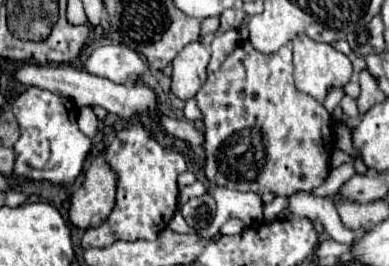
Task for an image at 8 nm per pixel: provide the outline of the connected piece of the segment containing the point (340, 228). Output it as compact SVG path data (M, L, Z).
M294 193L290 197L290 211L298 217L306 217L306 219L312 219L312 221L320 221L324 223L324 229L326 233L338 241L338 243L350 243L354 241L356 237L361 234L356 231L350 231L342 221L340 221L340 215L336 211L336 205L330 201L330 199L324 199L324 197L314 197L310 193Z

